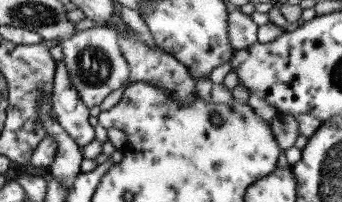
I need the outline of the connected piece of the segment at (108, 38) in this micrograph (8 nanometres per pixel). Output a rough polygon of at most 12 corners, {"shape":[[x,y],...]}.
{"shape":[[108,26],[59,43],[69,80],[89,109],[127,82]]}

